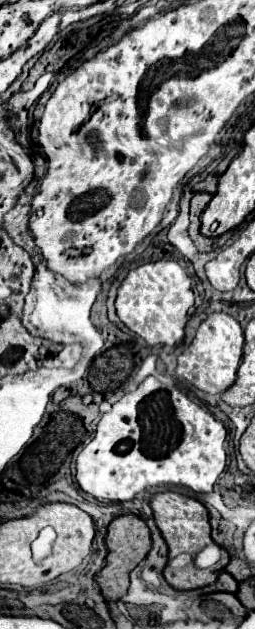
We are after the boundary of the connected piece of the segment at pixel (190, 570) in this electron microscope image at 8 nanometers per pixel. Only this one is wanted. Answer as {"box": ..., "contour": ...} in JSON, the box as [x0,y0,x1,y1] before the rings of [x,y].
{"box":[163,551,229,591],"contour":[[[223,551],[221,555],[221,561],[215,563],[213,567],[209,569],[195,569],[193,565],[187,565],[183,569],[171,569],[171,567],[165,567],[163,575],[165,575],[165,581],[173,587],[173,589],[179,589],[179,591],[187,591],[187,589],[199,589],[199,587],[205,587],[205,585],[211,585],[217,581],[219,577],[219,571],[223,571],[229,563],[229,553]]]}

